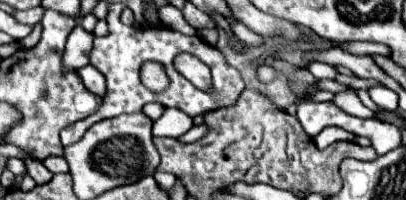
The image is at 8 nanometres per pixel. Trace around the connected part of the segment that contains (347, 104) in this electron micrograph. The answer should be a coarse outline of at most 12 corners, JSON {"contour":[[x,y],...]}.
{"contour":[[341,92],[333,100],[351,116],[377,118],[355,92]]}

